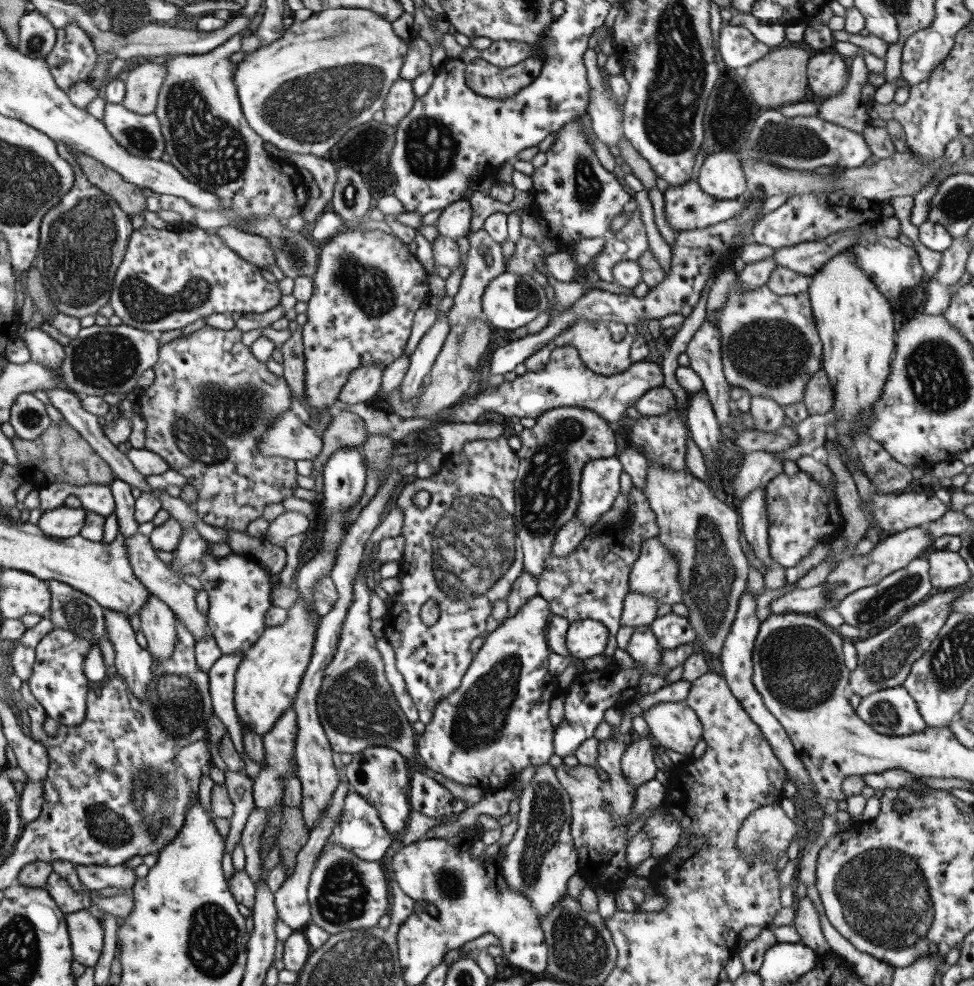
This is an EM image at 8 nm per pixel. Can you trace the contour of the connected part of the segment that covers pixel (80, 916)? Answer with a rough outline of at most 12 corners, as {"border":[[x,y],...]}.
{"border":[[87,909],[64,915],[73,960],[94,967],[102,925]]}

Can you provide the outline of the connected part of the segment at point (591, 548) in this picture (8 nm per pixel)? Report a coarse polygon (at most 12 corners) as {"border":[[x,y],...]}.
{"border":[[633,484],[623,534],[583,537],[550,553],[536,584],[550,616],[589,618],[616,647],[627,575],[658,536]]}

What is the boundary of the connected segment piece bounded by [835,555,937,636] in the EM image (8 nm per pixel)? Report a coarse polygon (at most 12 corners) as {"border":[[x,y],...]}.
{"border":[[925,555],[835,610],[870,636],[936,592]]}

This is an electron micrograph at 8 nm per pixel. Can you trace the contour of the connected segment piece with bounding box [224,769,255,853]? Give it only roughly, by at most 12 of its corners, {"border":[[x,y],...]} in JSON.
{"border":[[227,769],[224,787],[233,807],[224,853],[239,841],[255,806],[252,779]]}

